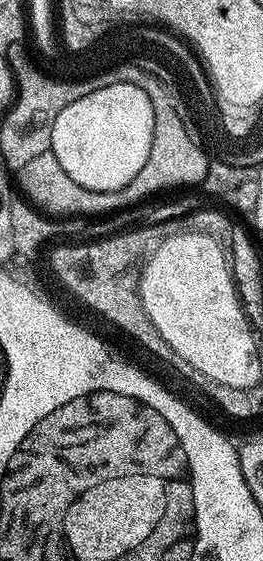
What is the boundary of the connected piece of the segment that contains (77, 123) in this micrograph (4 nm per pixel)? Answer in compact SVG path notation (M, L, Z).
M131 83L114 84L106 89L97 89L96 93L89 93L60 109L52 125L50 150L54 152L56 161L60 161L64 173L68 173L76 185L84 185L84 189L89 191L115 191L124 189L124 185L128 185L128 181L144 169L144 161L148 161L148 153L152 149L153 136L154 113L148 93Z

